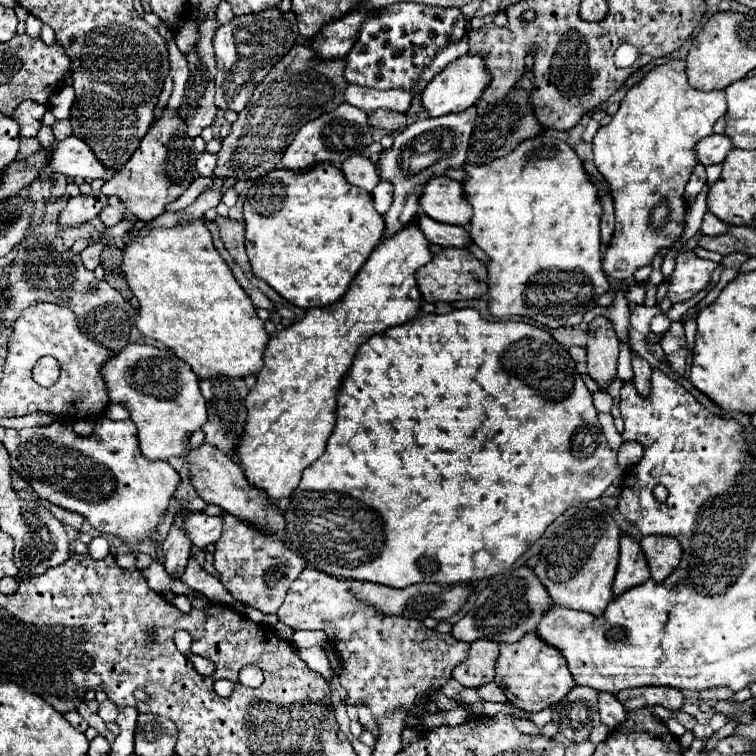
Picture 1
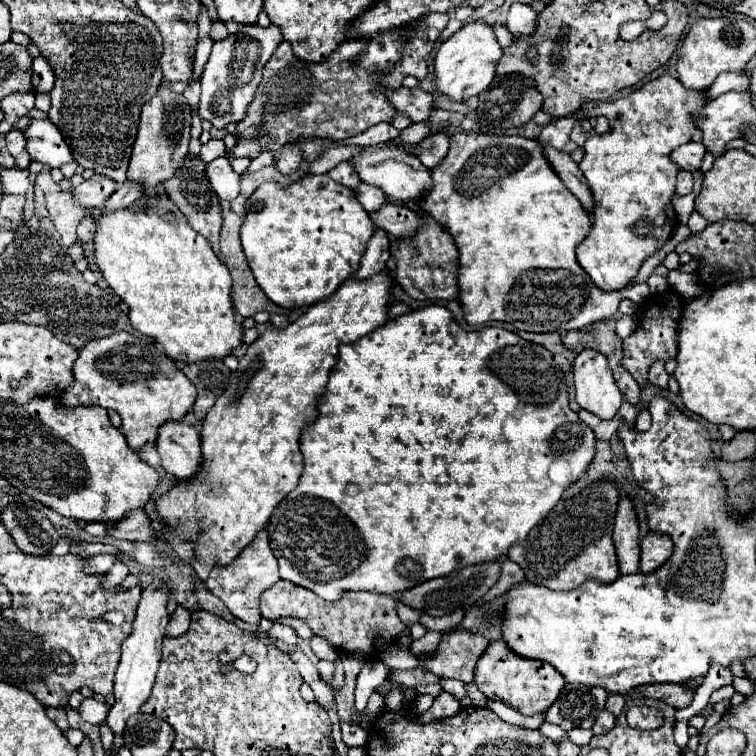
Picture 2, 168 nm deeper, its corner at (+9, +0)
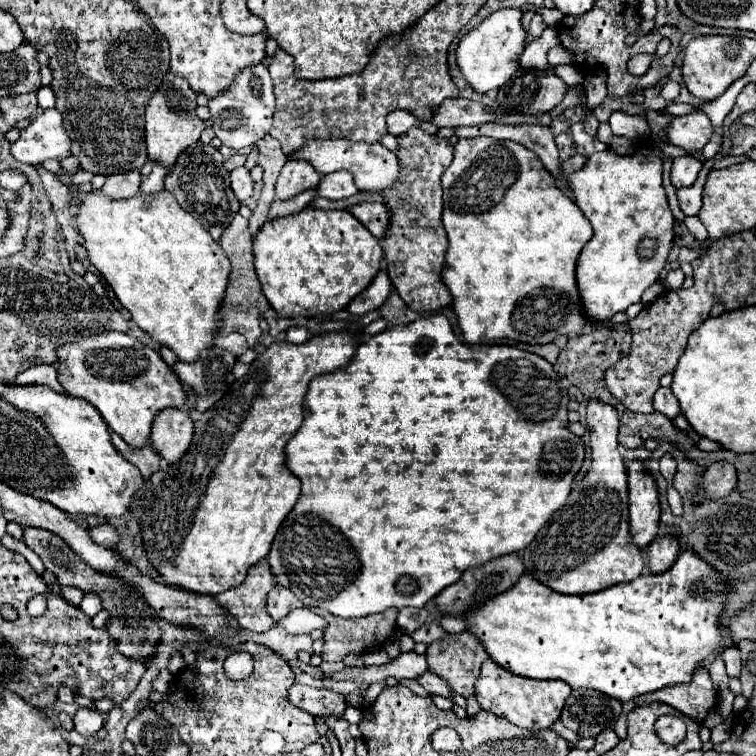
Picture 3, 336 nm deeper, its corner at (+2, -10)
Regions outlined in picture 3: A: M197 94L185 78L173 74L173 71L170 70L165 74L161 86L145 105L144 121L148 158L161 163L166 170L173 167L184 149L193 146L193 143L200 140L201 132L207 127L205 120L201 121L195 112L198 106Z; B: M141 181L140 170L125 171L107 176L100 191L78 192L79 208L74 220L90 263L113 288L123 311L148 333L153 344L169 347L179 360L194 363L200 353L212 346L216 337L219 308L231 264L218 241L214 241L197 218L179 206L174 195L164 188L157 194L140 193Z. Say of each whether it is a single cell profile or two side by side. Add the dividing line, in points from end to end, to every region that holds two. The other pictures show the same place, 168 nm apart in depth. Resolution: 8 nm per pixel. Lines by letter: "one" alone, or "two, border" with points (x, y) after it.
A: one
B: two, border (100, 191), (113, 198), (128, 198), (140, 193)

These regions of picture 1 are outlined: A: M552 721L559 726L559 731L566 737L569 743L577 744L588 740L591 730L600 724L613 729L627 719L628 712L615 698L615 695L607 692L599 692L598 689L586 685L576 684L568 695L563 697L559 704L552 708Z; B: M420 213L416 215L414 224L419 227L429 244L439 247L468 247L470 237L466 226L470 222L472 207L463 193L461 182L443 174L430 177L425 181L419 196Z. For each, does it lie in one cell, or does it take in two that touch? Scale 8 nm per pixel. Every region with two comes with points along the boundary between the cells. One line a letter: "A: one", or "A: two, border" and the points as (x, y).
A: two, border (599, 692), (597, 699), (601, 723)
B: two, border (420, 212), (424, 212), (441, 222), (465, 227)

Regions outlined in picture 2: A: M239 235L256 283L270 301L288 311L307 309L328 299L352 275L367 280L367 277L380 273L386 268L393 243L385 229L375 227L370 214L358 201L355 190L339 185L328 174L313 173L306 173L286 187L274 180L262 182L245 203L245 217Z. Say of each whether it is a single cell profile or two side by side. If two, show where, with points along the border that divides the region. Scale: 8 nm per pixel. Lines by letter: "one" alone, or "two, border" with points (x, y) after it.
A: two, border (377, 228), (367, 240), (355, 274)

